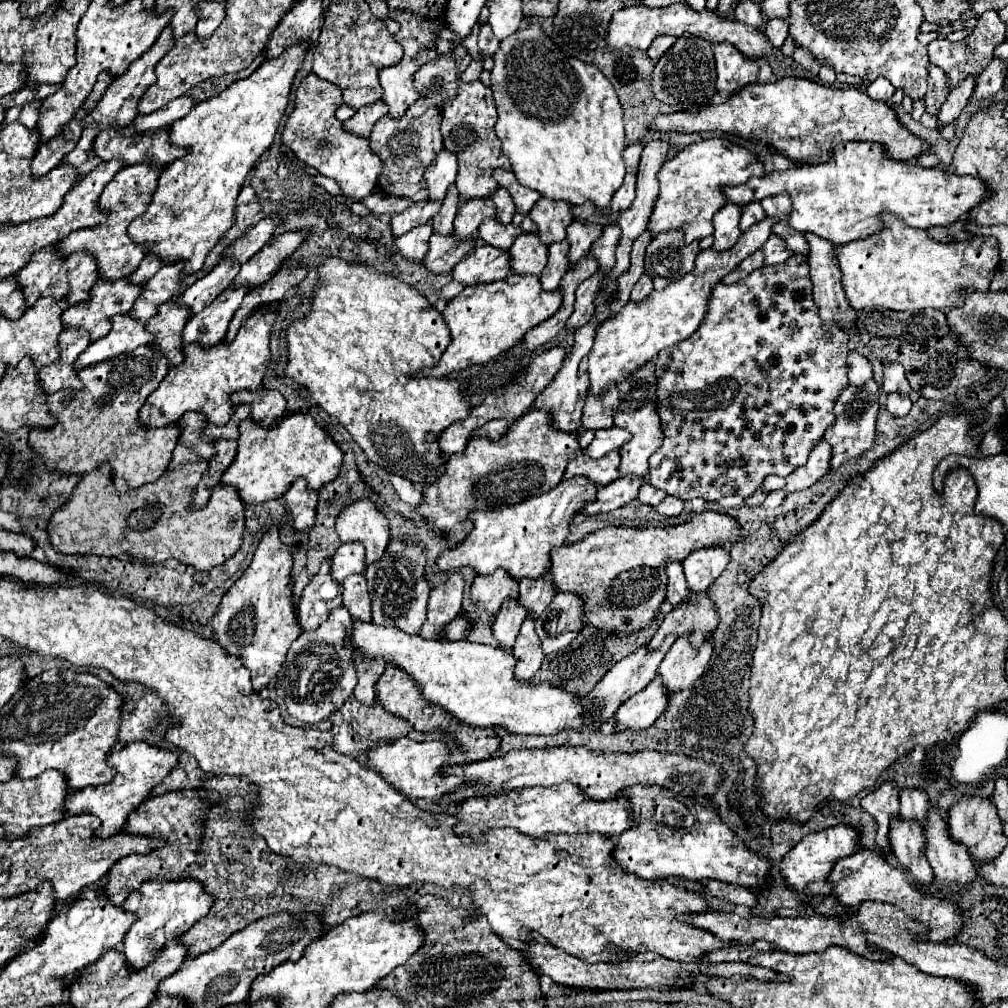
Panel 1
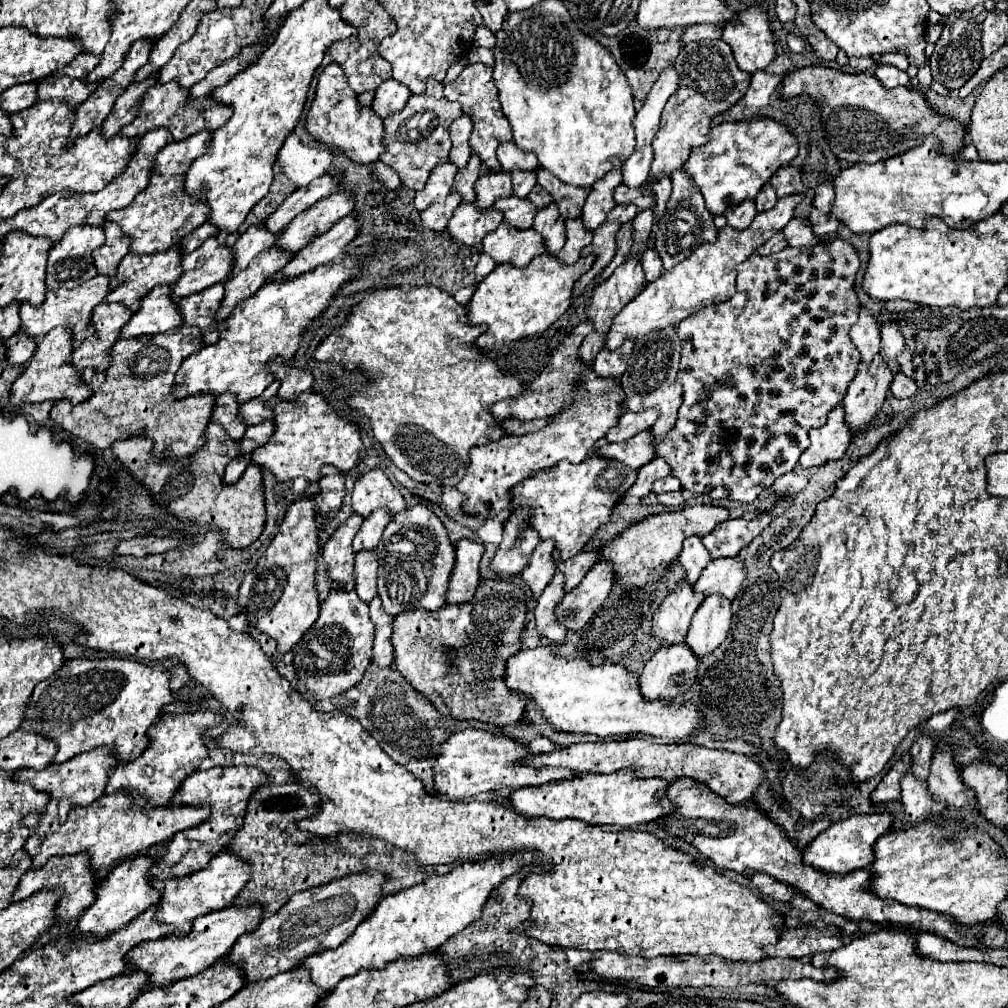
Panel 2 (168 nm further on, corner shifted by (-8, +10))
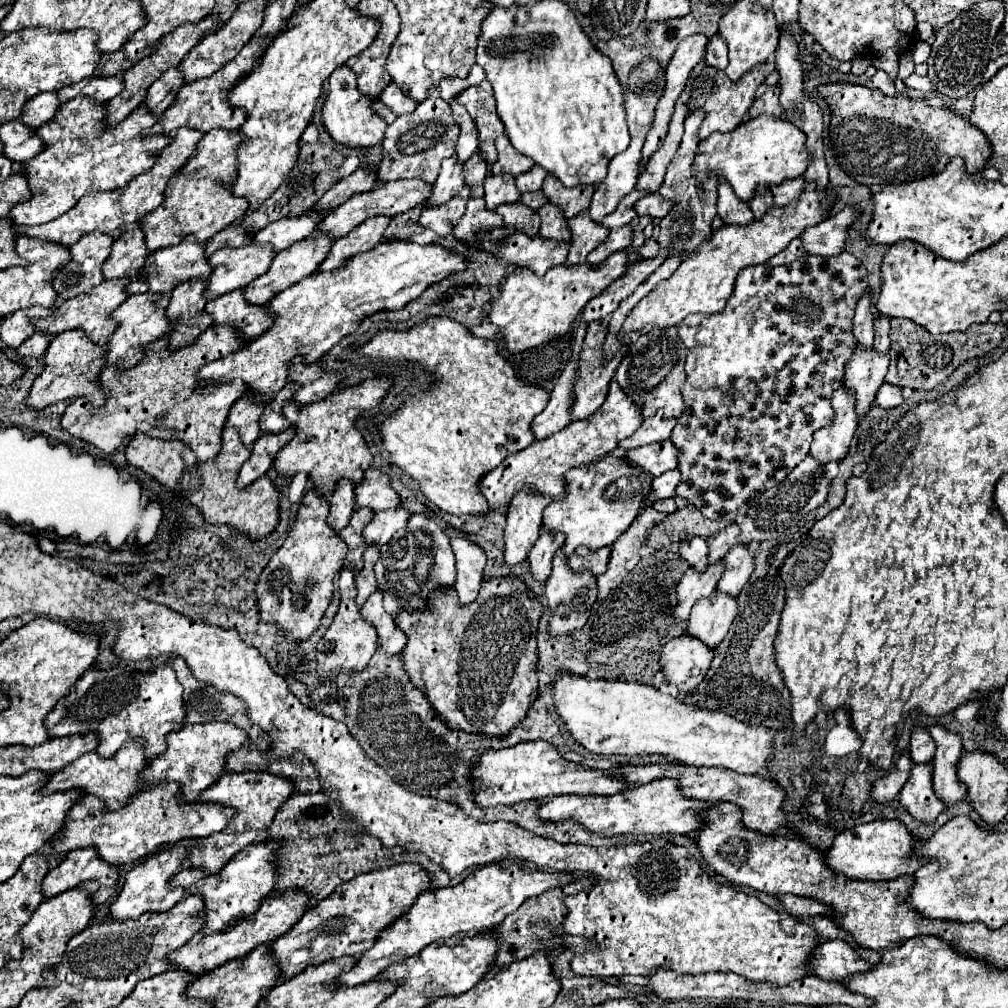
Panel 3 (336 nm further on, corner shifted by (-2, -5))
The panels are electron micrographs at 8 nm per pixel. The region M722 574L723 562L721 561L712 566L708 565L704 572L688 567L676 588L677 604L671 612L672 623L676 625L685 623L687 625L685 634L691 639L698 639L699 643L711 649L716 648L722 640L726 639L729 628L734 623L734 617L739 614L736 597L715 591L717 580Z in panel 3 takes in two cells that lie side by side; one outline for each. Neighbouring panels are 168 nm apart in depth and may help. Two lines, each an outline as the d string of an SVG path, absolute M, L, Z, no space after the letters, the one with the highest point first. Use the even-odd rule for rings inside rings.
M718 561L714 565L708 565L708 568L702 571L696 571L688 567L686 573L682 575L680 583L676 588L677 604L671 612L672 623L679 625L687 623L690 611L701 599L708 598L714 593L717 580L723 574L723 562Z
M714 591L692 607L685 634L691 639L698 639L707 648L714 649L726 639L737 614L739 610L736 597Z

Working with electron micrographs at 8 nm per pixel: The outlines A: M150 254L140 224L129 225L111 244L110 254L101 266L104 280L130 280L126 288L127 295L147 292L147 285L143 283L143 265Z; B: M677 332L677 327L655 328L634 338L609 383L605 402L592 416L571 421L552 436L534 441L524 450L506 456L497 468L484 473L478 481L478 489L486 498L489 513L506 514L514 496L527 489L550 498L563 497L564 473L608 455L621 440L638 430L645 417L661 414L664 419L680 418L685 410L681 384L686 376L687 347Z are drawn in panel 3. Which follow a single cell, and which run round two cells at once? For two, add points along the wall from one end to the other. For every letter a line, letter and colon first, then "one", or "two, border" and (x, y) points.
A: one
B: two, border (615, 378), (618, 386), (637, 405), (639, 413), (643, 418)

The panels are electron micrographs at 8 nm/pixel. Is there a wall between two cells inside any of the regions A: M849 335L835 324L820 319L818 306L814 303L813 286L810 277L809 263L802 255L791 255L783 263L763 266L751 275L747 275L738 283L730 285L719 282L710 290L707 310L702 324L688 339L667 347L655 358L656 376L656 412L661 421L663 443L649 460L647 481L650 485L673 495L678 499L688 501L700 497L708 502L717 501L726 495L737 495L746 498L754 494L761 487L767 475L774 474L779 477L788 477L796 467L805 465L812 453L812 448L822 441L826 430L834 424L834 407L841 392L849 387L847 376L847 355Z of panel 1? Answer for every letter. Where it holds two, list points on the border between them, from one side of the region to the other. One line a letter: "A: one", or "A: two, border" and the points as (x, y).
A: one

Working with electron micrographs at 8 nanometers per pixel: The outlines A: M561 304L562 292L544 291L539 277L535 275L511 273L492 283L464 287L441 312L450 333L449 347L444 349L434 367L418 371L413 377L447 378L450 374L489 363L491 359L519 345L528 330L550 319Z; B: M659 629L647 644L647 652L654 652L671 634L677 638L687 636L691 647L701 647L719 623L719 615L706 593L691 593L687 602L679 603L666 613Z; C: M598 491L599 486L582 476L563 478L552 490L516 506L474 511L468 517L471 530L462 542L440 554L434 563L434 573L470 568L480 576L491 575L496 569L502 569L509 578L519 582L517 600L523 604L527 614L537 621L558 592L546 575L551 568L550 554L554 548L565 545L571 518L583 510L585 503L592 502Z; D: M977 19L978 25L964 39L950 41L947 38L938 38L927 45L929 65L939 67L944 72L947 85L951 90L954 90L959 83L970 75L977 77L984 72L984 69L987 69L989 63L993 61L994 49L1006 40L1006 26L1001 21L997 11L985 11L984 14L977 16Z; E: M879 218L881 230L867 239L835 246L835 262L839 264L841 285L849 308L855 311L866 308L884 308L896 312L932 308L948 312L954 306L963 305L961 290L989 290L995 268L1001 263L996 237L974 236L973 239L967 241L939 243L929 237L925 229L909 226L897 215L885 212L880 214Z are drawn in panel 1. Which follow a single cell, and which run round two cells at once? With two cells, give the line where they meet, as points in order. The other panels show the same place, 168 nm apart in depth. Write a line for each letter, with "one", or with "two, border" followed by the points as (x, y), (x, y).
A: one
B: one
C: two, border (545, 575), (537, 578), (523, 578), (519, 582)
D: one
E: one

